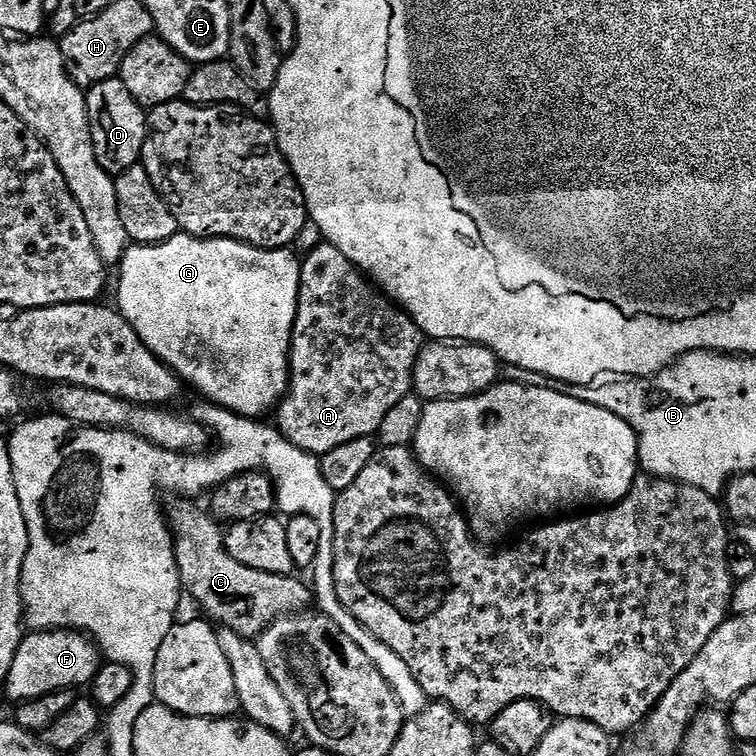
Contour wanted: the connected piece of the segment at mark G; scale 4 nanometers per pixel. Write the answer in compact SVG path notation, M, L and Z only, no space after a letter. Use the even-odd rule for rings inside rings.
M177 234L161 244L138 244L129 246L120 259L120 285L116 288L118 311L134 326L138 338L171 372L175 372L185 385L197 388L203 399L220 408L228 408L239 416L264 418L267 412L275 413L280 401L288 393L288 373L292 370L292 331L296 321L296 307L300 293L300 266L295 251L288 248L254 248L251 244L241 244L239 240L221 240L219 238L201 238L187 234Z

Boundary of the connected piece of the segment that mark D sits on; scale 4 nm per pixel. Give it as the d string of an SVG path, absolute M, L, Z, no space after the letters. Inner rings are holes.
M118 78L103 80L87 89L88 121L92 127L92 141L96 157L109 174L125 172L141 159L144 143L148 137L148 118L145 109L126 90Z

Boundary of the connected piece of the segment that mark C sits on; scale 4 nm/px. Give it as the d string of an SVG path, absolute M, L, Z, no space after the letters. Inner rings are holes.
M188 498L177 499L177 504L167 509L166 516L172 529L172 540L176 551L176 565L180 575L183 591L196 599L203 615L209 621L215 622L220 628L234 630L234 634L245 638L259 638L269 626L282 616L299 613L307 609L308 588L295 575L279 576L266 574L262 570L254 570L250 566L242 566L238 558L234 558L224 549L224 532L221 525L207 511L204 512Z

